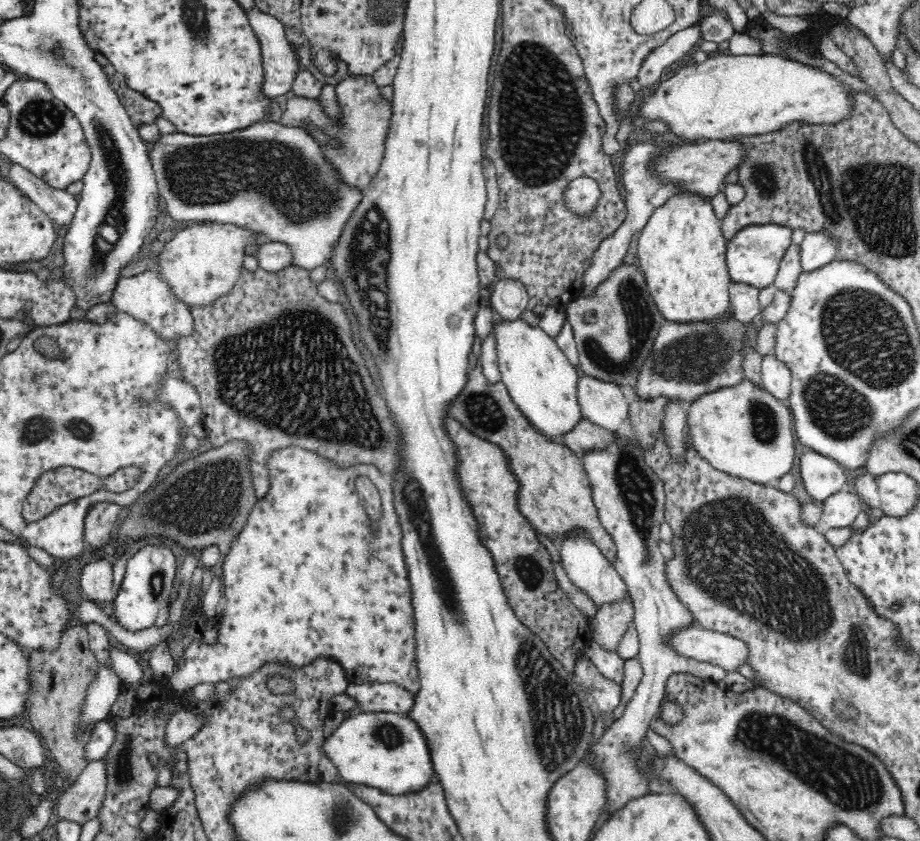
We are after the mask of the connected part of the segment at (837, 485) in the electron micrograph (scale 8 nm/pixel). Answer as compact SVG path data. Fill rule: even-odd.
M804 450L800 470L807 493L820 502L827 501L837 492L847 490L850 484L844 467L823 454Z

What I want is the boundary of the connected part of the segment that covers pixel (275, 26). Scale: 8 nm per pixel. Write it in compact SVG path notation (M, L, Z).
M258 7L248 12L249 23L261 44L265 72L265 94L271 98L292 90L292 84L302 70L297 52L287 39L278 19L266 15Z

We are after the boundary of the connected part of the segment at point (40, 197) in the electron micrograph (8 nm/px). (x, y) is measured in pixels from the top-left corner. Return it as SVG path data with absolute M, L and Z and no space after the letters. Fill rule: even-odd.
M12 161L8 166L8 182L13 183L23 194L28 196L43 210L56 226L70 230L77 209L77 198L64 189L57 190L35 176L28 168Z

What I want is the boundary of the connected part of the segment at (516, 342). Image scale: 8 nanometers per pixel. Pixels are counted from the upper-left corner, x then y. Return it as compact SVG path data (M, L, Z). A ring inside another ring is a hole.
M500 314L500 320L492 324L491 340L494 340L498 366L502 375L501 382L507 386L513 401L530 419L530 422L538 427L538 430L559 440L560 434L570 430L581 416L578 403L576 403L576 382L581 373L578 367L572 366L556 341L546 334L542 327L526 322L523 317L502 318Z

